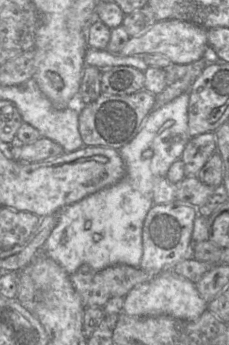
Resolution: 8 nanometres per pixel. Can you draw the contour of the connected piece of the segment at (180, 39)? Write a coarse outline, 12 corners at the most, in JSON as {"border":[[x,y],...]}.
{"border":[[178,19],[132,36],[121,56],[161,53],[175,64],[204,58],[207,29]]}

